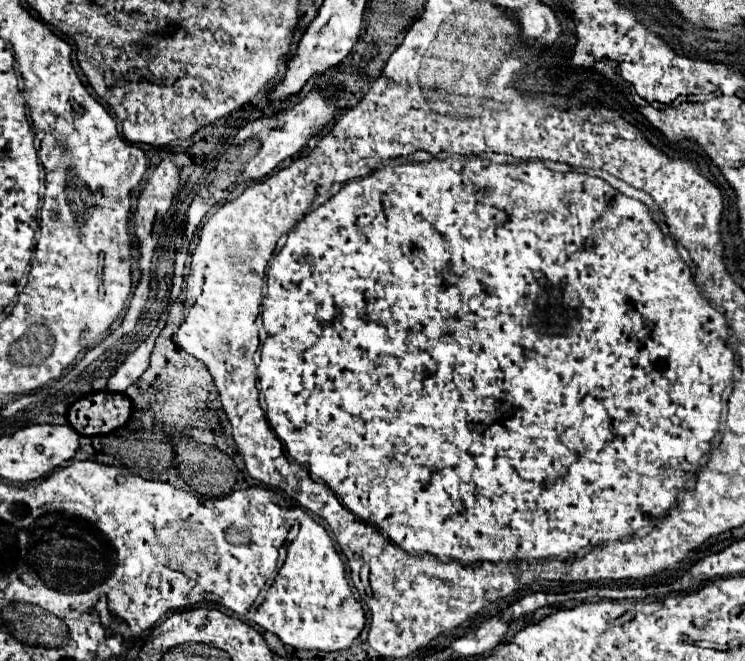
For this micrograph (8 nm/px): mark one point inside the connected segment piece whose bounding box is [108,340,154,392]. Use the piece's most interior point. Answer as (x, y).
(127, 373)

